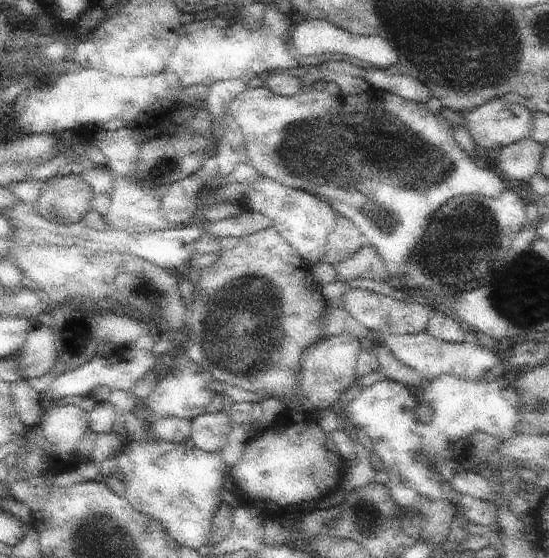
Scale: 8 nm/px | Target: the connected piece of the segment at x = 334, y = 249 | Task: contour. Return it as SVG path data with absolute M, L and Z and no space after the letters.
M338 215L333 232L329 235L327 250L320 262L328 262L335 266L344 260L350 259L365 242L361 231L344 216Z

